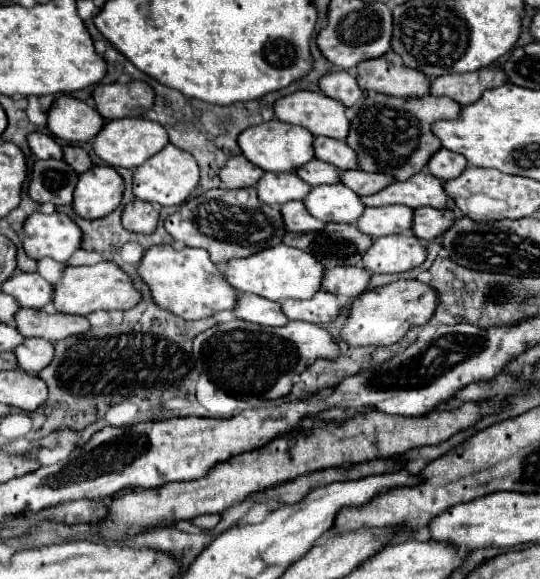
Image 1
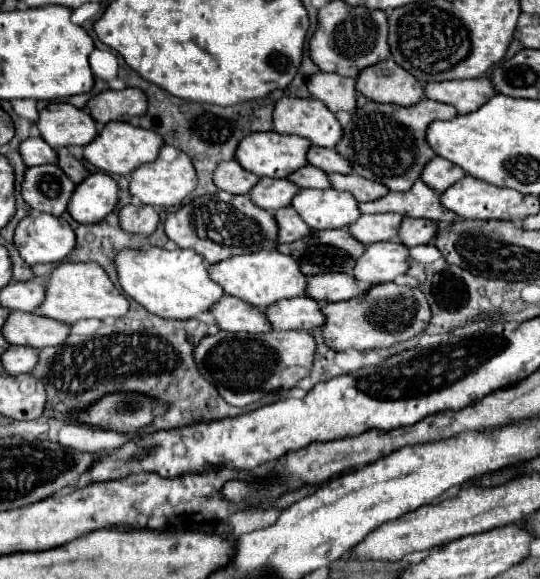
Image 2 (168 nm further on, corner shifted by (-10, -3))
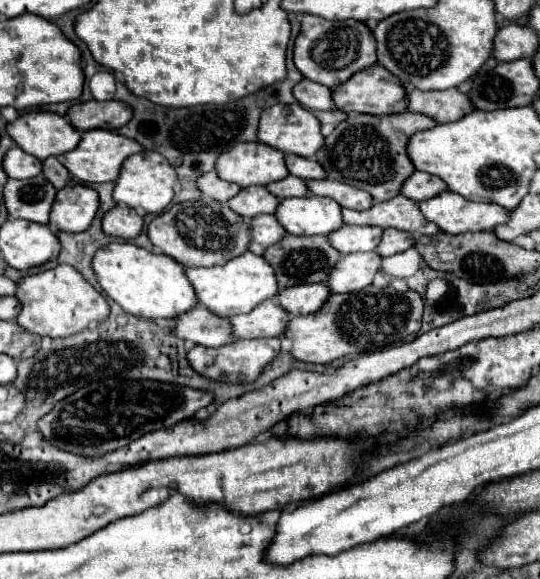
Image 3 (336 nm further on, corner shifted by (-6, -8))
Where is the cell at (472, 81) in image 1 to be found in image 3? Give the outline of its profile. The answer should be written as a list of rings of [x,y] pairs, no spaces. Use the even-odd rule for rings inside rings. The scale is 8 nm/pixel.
[[[414,89],[408,95],[406,111],[428,115],[438,123],[450,123],[450,121],[458,121],[472,109],[474,107],[468,101],[468,97],[464,93],[460,93],[458,89],[446,89],[446,91],[418,91],[418,89]]]

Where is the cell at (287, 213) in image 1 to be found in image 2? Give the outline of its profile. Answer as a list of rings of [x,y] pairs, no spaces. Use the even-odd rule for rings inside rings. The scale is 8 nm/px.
[[[292,206],[276,210],[274,218],[278,222],[278,242],[294,242],[310,234],[310,228],[306,228],[306,222],[298,218],[298,212]]]

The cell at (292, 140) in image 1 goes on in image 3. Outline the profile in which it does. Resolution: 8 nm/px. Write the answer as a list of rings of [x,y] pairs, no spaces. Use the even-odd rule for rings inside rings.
[[[258,141],[236,143],[230,151],[222,151],[214,171],[222,181],[236,183],[240,187],[268,185],[274,179],[280,181],[288,175],[284,153]]]

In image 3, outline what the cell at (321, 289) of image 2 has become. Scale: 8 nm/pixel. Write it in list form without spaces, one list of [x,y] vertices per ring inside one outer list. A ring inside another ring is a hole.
[[[304,283],[290,289],[282,289],[276,299],[290,315],[310,315],[318,311],[330,297],[330,289],[324,283]]]

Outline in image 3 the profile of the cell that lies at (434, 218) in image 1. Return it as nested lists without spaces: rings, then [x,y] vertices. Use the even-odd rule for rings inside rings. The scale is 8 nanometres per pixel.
[[[384,229],[382,241],[378,245],[378,253],[384,255],[384,257],[390,257],[390,255],[396,255],[396,253],[410,249],[412,245],[414,245],[412,233],[396,231],[396,229]]]

